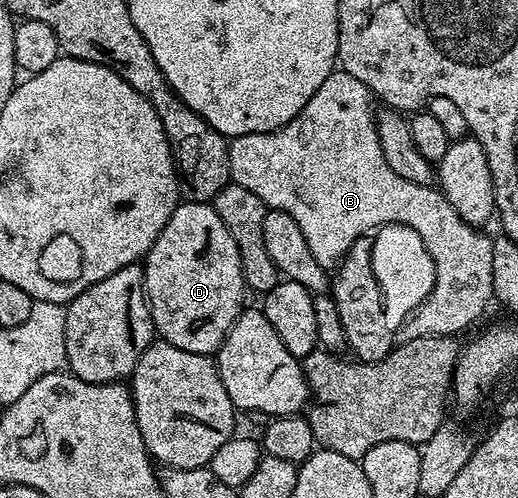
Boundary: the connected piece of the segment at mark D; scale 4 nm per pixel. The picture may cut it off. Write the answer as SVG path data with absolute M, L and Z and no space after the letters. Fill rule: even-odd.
M177 202L174 213L170 213L170 221L166 221L162 233L158 233L154 245L144 256L142 266L144 292L148 298L155 334L163 342L178 349L186 349L186 353L215 356L224 344L234 321L240 316L240 312L245 310L246 284L238 257L238 245L234 245L230 229L222 225L222 217L218 217L211 203Z

